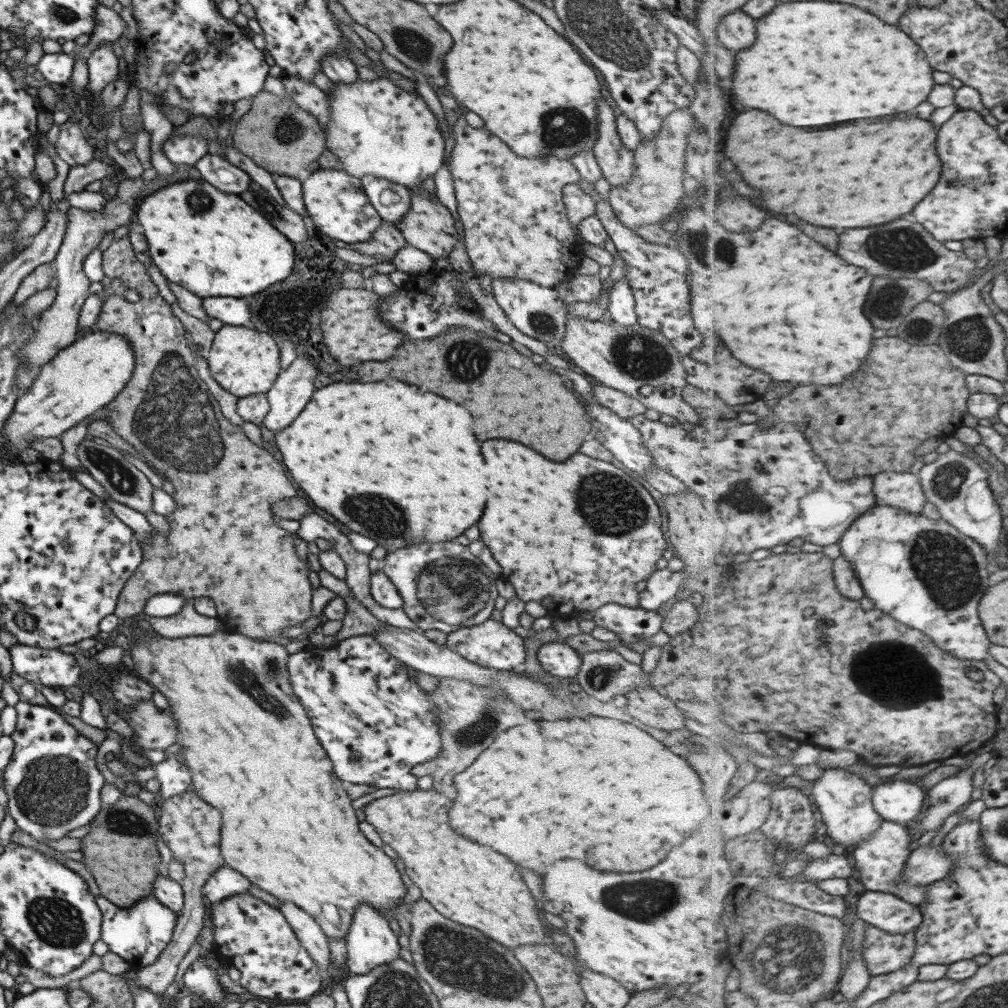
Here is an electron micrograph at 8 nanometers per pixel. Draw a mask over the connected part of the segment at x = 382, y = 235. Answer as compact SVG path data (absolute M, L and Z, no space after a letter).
M382 222L370 240L350 244L350 247L362 255L376 257L380 262L392 262L398 250L406 245L406 239L396 225Z

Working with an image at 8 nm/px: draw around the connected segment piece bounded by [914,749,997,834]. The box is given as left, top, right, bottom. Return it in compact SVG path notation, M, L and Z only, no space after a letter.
M996 750L983 753L976 756L971 765L960 772L958 776L946 778L940 781L934 788L928 792L928 806L922 820L917 822L916 832L932 832L940 830L944 822L956 814L962 806L968 804L974 798L974 772L983 767L996 755Z

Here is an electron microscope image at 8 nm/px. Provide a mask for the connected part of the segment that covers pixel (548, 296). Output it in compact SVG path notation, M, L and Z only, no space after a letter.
M498 277L493 279L491 287L504 315L520 332L544 343L553 343L555 348L560 348L562 337L566 333L566 314L564 301L558 297L558 292L554 288L542 287L518 277Z

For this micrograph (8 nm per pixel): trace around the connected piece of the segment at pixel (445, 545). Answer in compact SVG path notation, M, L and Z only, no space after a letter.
M455 540L450 542L422 542L421 544L398 548L393 550L393 552L388 550L388 554L384 558L384 569L382 569L382 572L396 586L396 589L400 593L403 600L403 612L423 632L428 629L440 629L441 631L452 631L456 629L430 616L424 610L424 607L421 606L421 602L417 597L417 585L422 572L424 572L424 568L440 558L464 558L464 560L472 560L472 562L478 562L479 559L470 553L468 547L462 546L462 544L457 543Z

